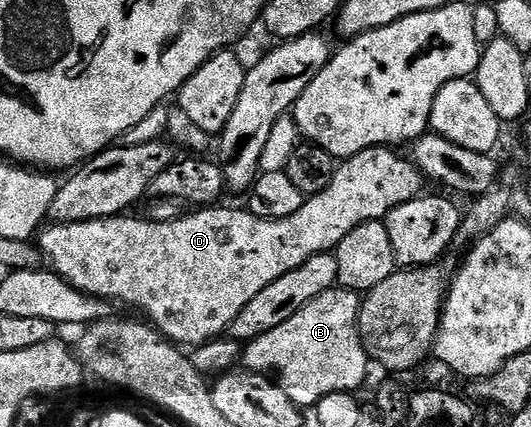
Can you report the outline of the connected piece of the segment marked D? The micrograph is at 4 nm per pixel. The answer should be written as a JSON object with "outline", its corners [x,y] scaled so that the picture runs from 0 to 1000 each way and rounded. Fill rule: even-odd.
{"outline":[[[716,344],[652,370],[633,393],[627,429],[620,429],[612,447],[576,464],[567,494],[544,504],[544,513],[492,513],[463,487],[414,485],[382,485],[360,494],[354,508],[339,504],[324,518],[260,518],[249,504],[226,504],[136,527],[90,525],[72,548],[70,571],[102,639],[154,686],[264,724],[271,733],[264,735],[290,768],[339,813],[384,808],[403,789],[422,787],[439,745],[454,738],[507,663],[522,663],[529,644],[559,635],[559,625],[589,607],[589,597],[625,590],[680,520],[721,518],[738,489],[783,468],[798,450],[800,417],[787,391],[765,365],[750,368],[744,358],[750,356],[742,347]]]}

